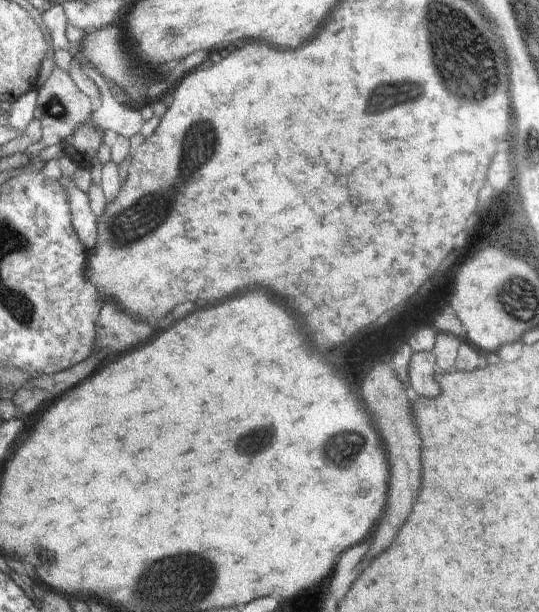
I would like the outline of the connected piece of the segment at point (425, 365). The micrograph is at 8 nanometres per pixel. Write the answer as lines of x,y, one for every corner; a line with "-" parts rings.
414,352
408,364
410,387
422,397
438,397
440,386
434,381
437,371
437,361
432,352

